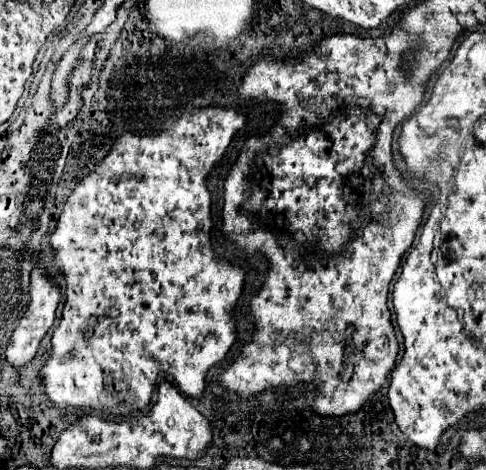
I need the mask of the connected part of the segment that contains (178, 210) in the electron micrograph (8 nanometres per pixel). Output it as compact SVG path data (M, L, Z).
M205 106L195 108L191 112L185 112L169 130L157 132L157 134L135 134L135 132L123 132L119 140L111 146L109 154L95 166L93 172L89 172L71 192L69 200L65 202L65 208L57 220L57 228L51 234L51 250L55 254L55 266L65 276L65 306L63 306L63 318L59 326L53 332L53 352L45 366L41 368L41 390L47 396L47 400L57 408L61 414L79 414L97 410L101 412L101 394L113 394L117 400L125 400L129 394L135 394L141 400L141 406L149 406L153 398L153 390L161 378L173 376L173 382L177 382L177 388L189 396L203 400L205 392L205 374L209 368L213 368L217 362L225 358L229 348L235 344L235 304L243 292L245 282L245 270L231 270L227 268L227 262L211 260L211 254L205 254L203 250L211 246L211 192L207 190L207 174L219 164L225 156L227 146L231 144L233 136L243 130L247 124L247 116L231 110L231 108L219 108L219 106Z

